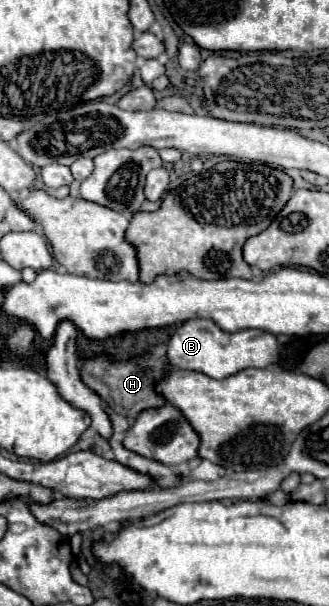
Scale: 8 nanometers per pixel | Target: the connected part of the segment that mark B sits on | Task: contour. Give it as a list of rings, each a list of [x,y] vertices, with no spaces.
[[[193,319],[177,327],[167,343],[167,355],[171,367],[201,371],[213,379],[225,379],[247,367],[269,367],[279,361],[279,343],[269,333],[257,333],[257,329],[247,329],[245,333],[223,333],[213,325],[213,321]]]

